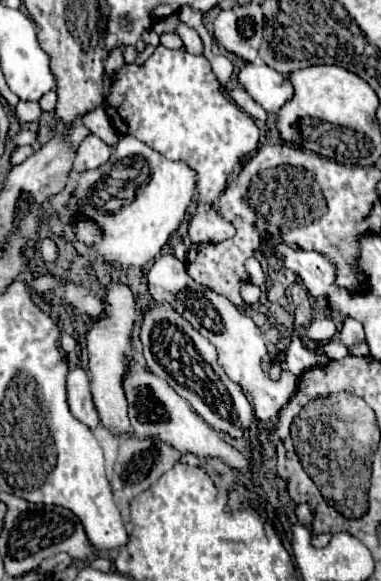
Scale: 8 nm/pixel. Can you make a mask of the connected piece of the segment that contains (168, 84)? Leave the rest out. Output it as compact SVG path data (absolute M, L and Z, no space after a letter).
M162 44L156 46L154 54L138 66L136 62L126 64L114 72L108 80L108 92L106 92L106 102L104 110L112 122L112 126L120 134L130 134L138 138L140 142L148 144L150 148L158 150L170 160L182 160L190 168L198 172L198 198L200 206L196 216L190 220L188 236L194 242L222 242L230 236L234 236L234 226L230 222L224 222L220 216L214 212L214 188L224 188L226 178L230 176L232 168L236 162L240 162L244 156L248 156L252 150L258 146L260 130L256 122L240 110L224 92L222 84L218 82L216 74L212 72L212 66L204 54L190 54L186 48L170 50L164 48Z

